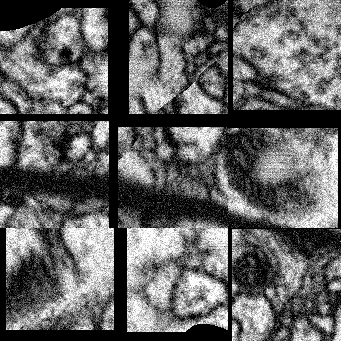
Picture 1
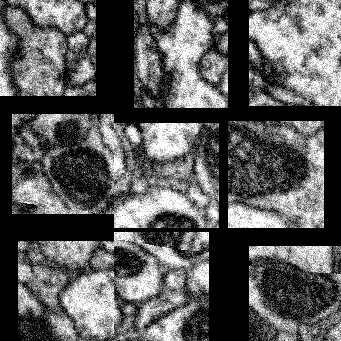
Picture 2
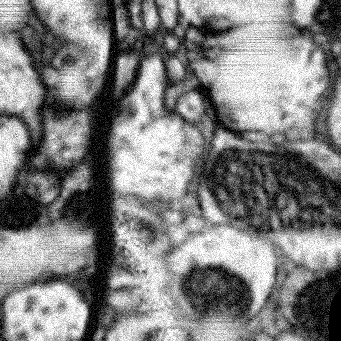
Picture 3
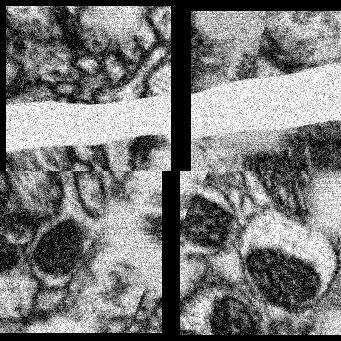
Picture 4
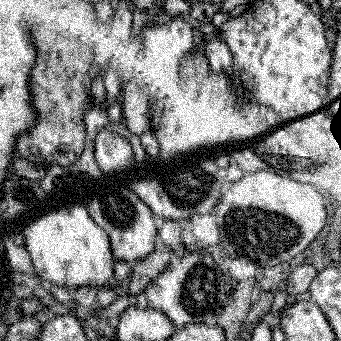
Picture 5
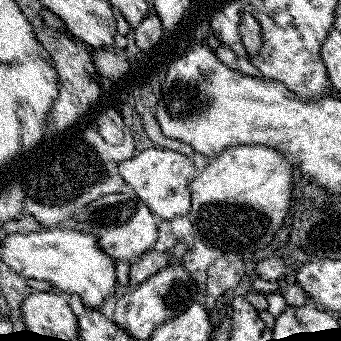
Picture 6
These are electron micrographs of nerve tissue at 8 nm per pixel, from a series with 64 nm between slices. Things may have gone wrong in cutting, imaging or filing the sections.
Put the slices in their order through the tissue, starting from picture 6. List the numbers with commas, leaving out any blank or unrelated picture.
6, 1, 2, 5, 4, 3

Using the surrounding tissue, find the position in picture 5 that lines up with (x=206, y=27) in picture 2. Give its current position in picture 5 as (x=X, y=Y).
(x=184, y=25)

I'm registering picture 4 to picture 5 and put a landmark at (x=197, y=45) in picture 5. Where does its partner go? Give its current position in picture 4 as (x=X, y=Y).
(x=199, y=67)

